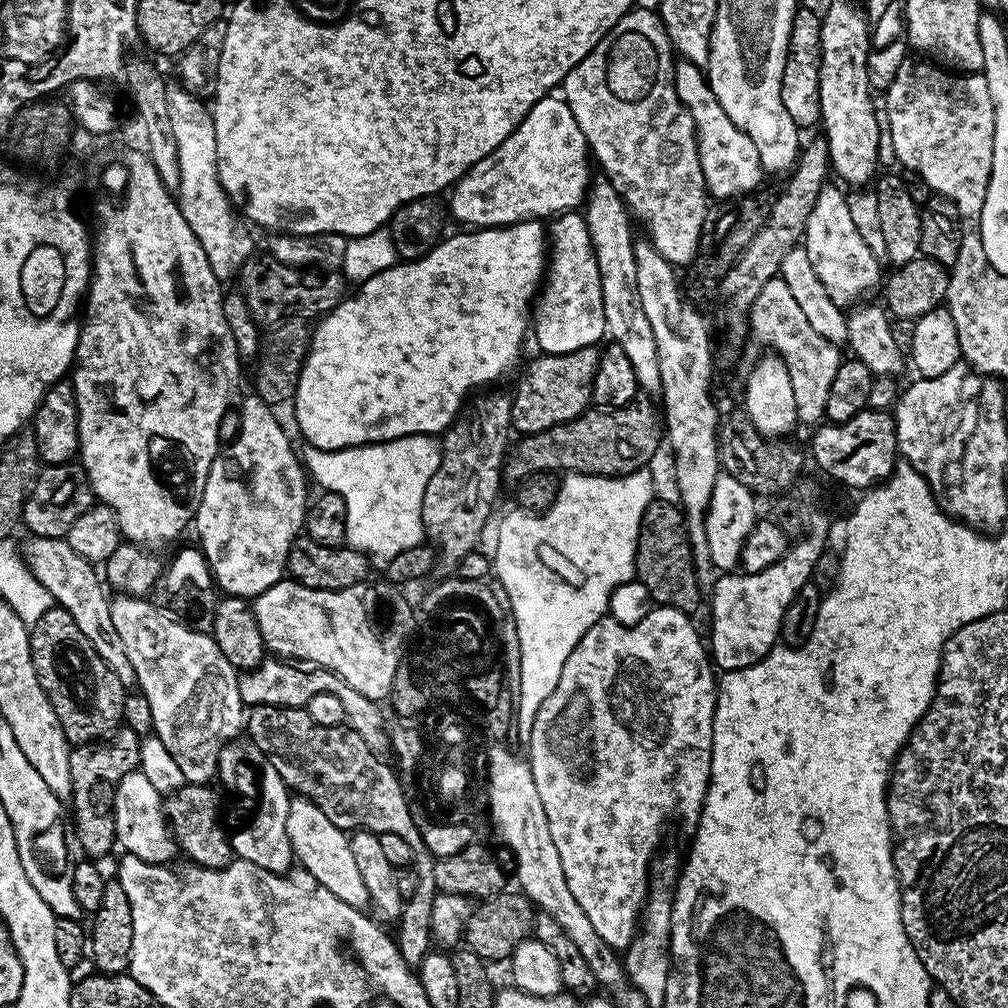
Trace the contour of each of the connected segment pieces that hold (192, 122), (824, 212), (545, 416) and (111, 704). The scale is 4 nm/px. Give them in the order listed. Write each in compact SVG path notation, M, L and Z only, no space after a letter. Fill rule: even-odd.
M169 79L164 85L166 105L178 149L179 188L176 201L186 224L206 253L210 270L221 282L228 282L239 273L239 268L254 253L253 238L238 229L239 219L221 186L217 172L217 134L207 103L193 94L177 79Z
M825 186L818 194L818 202L814 202L814 210L810 210L802 247L818 273L818 278L822 278L826 294L834 298L839 308L847 309L855 305L860 300L859 296L866 295L876 283L881 283L882 264L874 258L870 246L862 242L862 237L850 218L847 195L832 187Z
M593 346L583 348L577 352L567 352L566 354L536 354L536 357L528 364L528 369L520 376L520 381L516 384L516 392L512 396L512 427L517 433L531 434L550 430L550 426L558 426L578 418L583 412L589 411L592 404L592 383L594 374L600 361L601 349Z
M53 606L46 610L46 614L42 614L42 618L38 618L38 622L31 625L28 641L40 685L50 698L50 706L54 706L54 714L58 714L58 722L69 745L90 744L93 740L101 739L121 727L126 686L116 677L114 670L110 670L110 666L106 666L106 662L98 658L98 650L90 646L90 638L86 638L86 634L78 630L78 622L74 622L74 618L66 609Z

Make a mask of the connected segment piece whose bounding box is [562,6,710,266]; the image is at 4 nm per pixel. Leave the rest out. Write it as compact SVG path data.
M633 7L614 25L611 32L604 35L602 42L598 42L598 46L594 46L594 50L590 50L590 54L586 54L586 58L582 58L582 62L578 62L578 66L574 66L574 70L570 70L570 74L566 74L562 85L562 99L570 106L570 114L574 114L574 122L578 122L578 127L582 129L582 134L588 143L589 153L594 157L595 163L596 160L600 163L600 168L604 171L601 173L614 186L614 190L618 190L618 194L624 197L624 203L627 204L629 213L639 223L641 220L648 227L649 237L647 236L647 239L652 247L658 250L658 254L662 254L662 258L666 258L668 264L687 266L692 263L696 257L696 251L700 248L700 235L704 229L704 215L708 213L710 207L710 197L708 187L704 184L702 162L698 162L694 118L688 113L688 107L680 101L676 93L677 61L672 60L672 56L674 57L672 40L668 37L668 32L657 13L651 7L650 9Z

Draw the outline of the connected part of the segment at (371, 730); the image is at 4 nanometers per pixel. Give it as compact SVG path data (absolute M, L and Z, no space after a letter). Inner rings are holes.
M266 658L258 667L239 675L239 694L242 695L244 704L252 708L258 705L274 705L279 708L305 709L310 700L319 693L334 694L338 698L345 707L349 727L359 734L372 753L381 755L391 747L391 735L385 730L386 720L381 710L383 707L377 701L366 698L360 691L354 690L344 679L324 667L302 667L280 658Z

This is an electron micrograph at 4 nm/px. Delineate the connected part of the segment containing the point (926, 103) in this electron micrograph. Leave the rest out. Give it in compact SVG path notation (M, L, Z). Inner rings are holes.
M913 58L905 59L902 66L898 66L898 74L894 74L894 82L890 82L890 86L886 89L888 96L884 100L884 108L886 119L889 122L890 138L894 140L894 154L897 155L901 165L905 164L909 169L909 173L921 176L925 185L931 189L935 195L944 196L950 202L954 202L954 206L958 206L961 221L972 222L979 221L982 214L982 202L986 198L986 186L990 182L990 166L994 158L994 106L990 103L990 90L986 87L986 78L983 74L957 74L952 70L945 70L943 67L937 66L935 63L919 64Z

